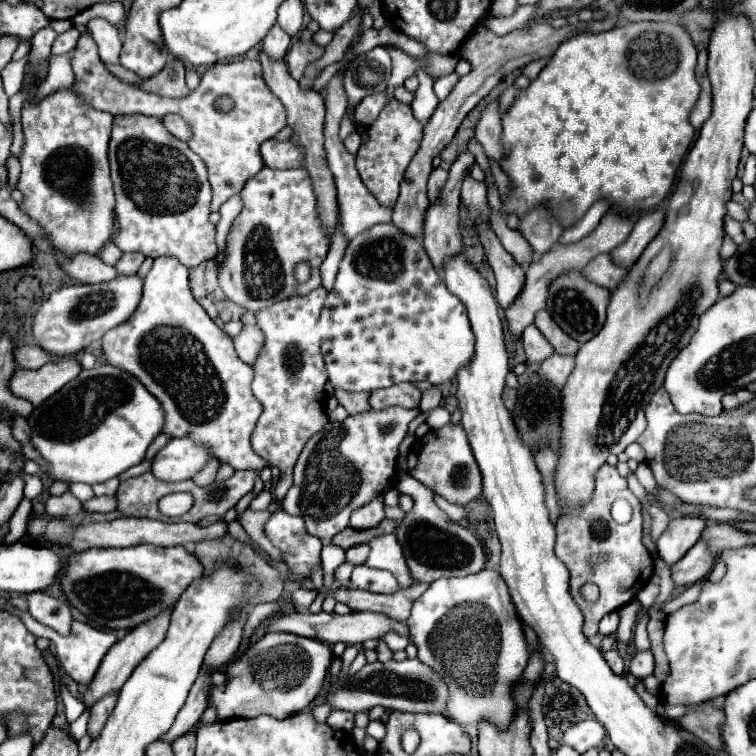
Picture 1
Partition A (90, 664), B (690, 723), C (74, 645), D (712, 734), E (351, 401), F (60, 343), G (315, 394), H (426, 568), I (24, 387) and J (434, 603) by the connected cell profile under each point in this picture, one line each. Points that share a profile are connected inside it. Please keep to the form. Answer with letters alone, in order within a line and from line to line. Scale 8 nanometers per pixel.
A C
B D
E
F
G
H
I
J

